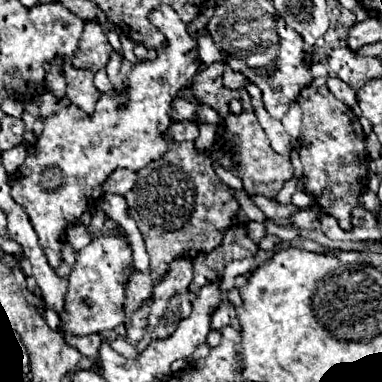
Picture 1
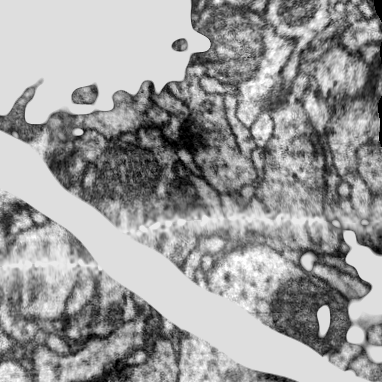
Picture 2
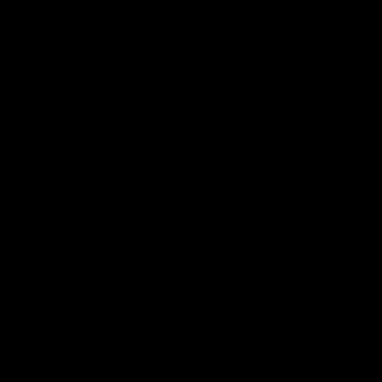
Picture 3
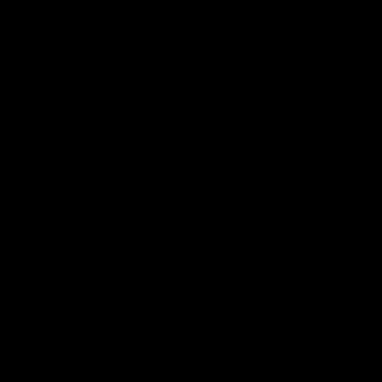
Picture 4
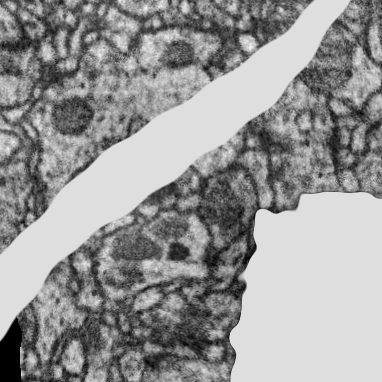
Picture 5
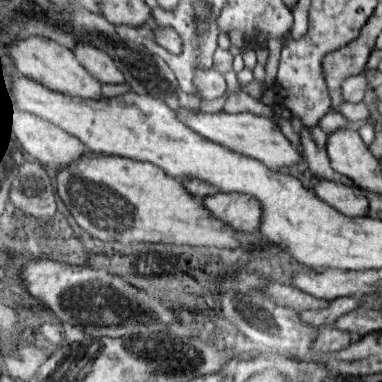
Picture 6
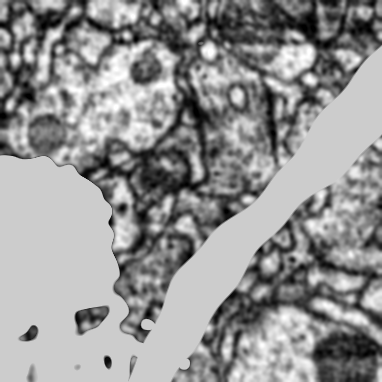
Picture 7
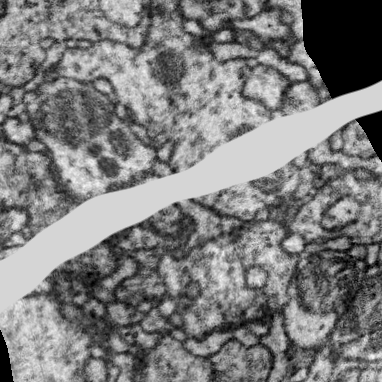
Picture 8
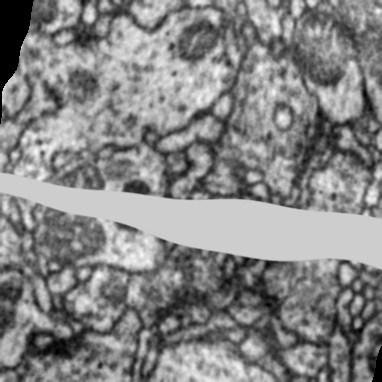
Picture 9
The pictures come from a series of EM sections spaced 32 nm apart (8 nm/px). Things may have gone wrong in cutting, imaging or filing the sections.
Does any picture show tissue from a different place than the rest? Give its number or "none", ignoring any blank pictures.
6

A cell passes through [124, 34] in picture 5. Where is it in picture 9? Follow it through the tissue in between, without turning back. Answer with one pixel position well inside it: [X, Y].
[152, 6]

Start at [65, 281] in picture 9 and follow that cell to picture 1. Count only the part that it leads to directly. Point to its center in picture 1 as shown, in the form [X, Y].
[182, 209]

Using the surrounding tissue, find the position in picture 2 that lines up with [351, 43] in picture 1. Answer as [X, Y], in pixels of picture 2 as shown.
[349, 43]

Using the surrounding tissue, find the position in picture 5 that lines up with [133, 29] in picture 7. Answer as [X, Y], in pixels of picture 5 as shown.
[162, 15]

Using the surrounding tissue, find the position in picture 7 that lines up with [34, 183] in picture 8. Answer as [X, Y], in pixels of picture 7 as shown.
[130, 282]

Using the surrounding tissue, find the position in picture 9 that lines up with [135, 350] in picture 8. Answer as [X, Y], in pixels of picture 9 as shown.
[260, 306]

